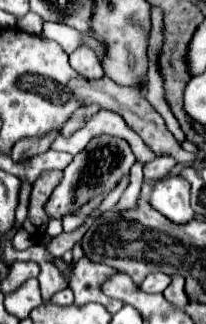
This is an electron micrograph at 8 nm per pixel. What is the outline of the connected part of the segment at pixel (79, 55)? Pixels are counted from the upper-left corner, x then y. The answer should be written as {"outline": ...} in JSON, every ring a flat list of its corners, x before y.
{"outline":[[86,45,78,47,74,53,70,54,70,65,86,79,100,79,104,75,104,69,102,69,96,53]]}

